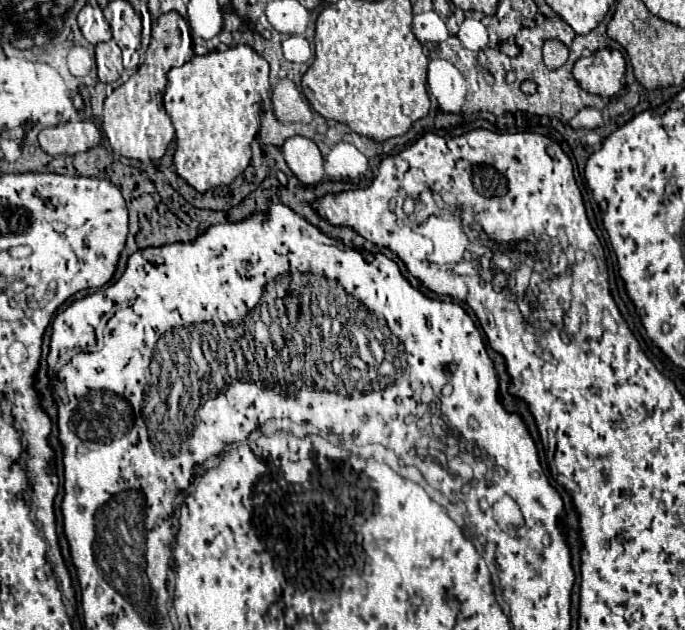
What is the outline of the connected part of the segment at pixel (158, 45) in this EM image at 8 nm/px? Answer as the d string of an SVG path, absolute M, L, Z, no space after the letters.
M177 11L163 13L153 27L153 37L147 49L145 63L139 65L137 73L131 75L127 83L117 87L105 99L103 131L115 153L129 159L139 159L143 163L153 163L165 155L169 141L175 137L173 123L163 107L167 71L171 67L181 67L195 56L190 28L187 25L188 22L183 21Z

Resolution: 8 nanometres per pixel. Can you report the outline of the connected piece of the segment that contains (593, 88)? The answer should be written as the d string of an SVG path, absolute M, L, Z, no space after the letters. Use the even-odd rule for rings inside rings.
M599 49L591 57L581 57L573 67L579 85L601 97L613 97L623 87L625 59L617 49Z

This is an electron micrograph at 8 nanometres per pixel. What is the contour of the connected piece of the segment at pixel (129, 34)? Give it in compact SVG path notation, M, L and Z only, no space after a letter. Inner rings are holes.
M111 1L103 9L103 15L111 25L115 43L119 43L123 51L137 51L141 45L141 17L135 9L127 1Z

